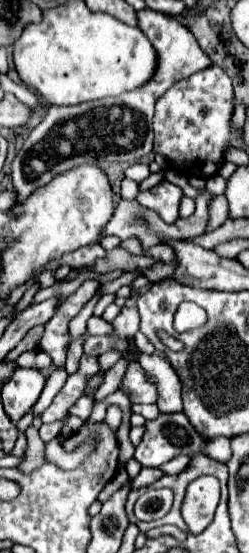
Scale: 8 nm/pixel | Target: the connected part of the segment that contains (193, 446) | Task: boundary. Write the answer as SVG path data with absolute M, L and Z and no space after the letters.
M159 414L155 420L147 422L145 428L147 428L147 432L145 432L141 444L135 448L135 456L133 456L141 466L161 466L179 454L187 454L187 456L203 454L203 456L215 458L219 462L227 462L227 458L231 454L229 438L225 438L225 436L217 436L217 438L209 438L209 440L201 438L201 434L197 434L197 430L189 424L185 414Z

